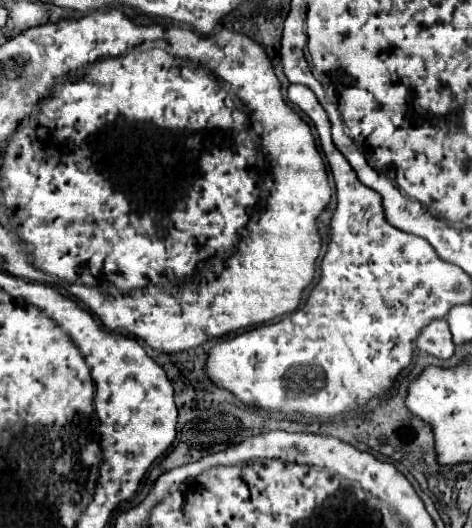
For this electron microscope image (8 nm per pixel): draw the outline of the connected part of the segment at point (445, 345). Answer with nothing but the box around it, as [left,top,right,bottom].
[416,319,454,359]

